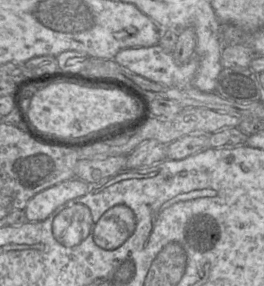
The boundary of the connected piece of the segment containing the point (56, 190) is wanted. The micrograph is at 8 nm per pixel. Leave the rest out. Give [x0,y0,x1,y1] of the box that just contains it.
[25,178,90,222]

